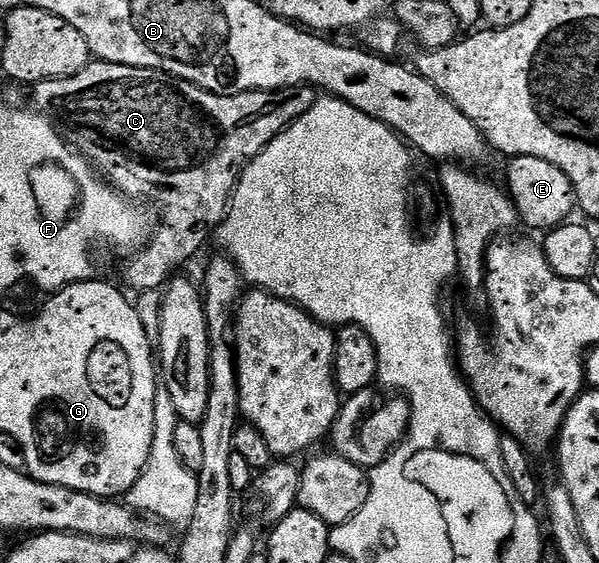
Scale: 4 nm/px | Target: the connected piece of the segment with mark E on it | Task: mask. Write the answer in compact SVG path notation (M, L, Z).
M522 154L510 157L508 162L504 185L507 187L509 197L517 206L518 219L524 225L526 222L533 230L548 232L574 217L578 209L575 188L571 180L567 180L567 172L563 172L563 168L555 168L555 164L547 164L547 160L539 160L539 156Z

